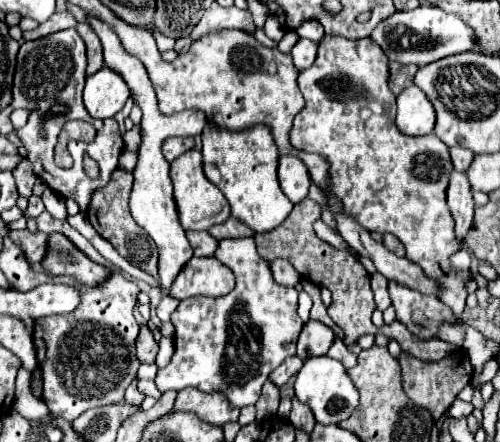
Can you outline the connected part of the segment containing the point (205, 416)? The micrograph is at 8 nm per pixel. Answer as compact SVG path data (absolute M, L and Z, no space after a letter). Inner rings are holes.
M192 388L178 392L172 412L194 412L202 422L214 426L224 426L226 422L238 420L238 410L230 410L228 402L224 402L220 394L204 394Z

